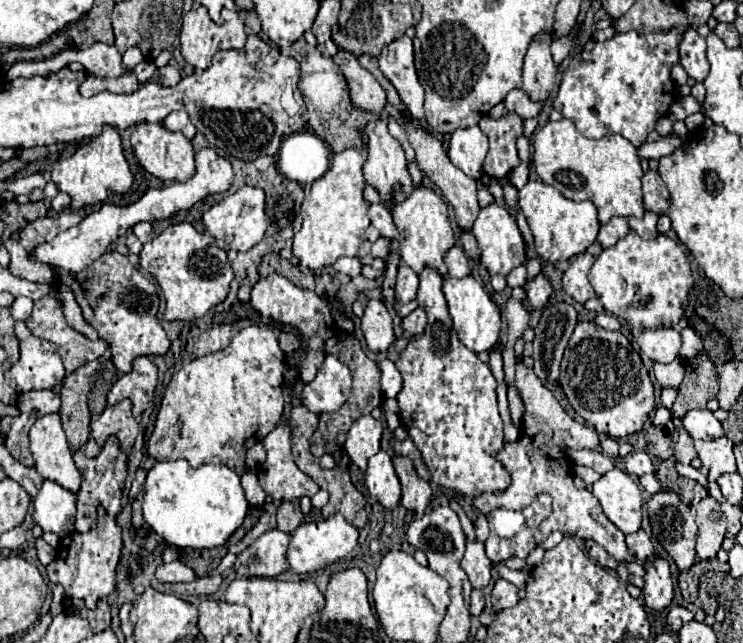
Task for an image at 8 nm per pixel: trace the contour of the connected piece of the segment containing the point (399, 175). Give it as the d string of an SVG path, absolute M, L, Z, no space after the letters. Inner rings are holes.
M369 122L365 126L365 134L369 138L369 156L363 166L365 182L371 184L383 196L383 204L391 208L389 198L393 196L393 184L401 184L403 192L399 196L407 196L407 192L413 188L407 172L405 152L401 144L389 134L385 122Z

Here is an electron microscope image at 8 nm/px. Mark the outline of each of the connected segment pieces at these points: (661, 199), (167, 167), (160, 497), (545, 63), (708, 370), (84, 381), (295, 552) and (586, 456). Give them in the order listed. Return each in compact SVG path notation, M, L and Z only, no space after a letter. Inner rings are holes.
M647 170L643 174L643 202L645 210L655 214L665 214L669 208L669 192L655 170Z
M139 122L131 134L131 146L139 164L153 176L171 182L183 182L195 174L193 146L181 132L171 132L159 122Z
M187 460L157 462L145 480L143 518L165 542L179 548L215 548L223 546L229 536L243 524L247 500L241 478L223 466L203 464L193 468Z
M539 32L533 36L527 54L525 54L525 66L523 66L523 90L531 96L531 100L547 100L557 66L553 64L551 58L551 34L549 32Z
M707 354L695 356L685 363L685 378L679 388L677 400L671 408L673 416L683 418L693 408L705 408L719 390L718 375Z
M92 361L79 366L75 372L67 374L63 380L63 388L59 392L61 396L61 422L63 430L67 434L67 442L71 452L77 452L91 434L91 414L87 408L87 392L92 386L92 376L102 369L99 362Z
M335 514L323 522L305 522L293 532L289 542L287 558L289 558L291 570L297 574L309 574L319 568L325 568L345 558L357 546L357 538L359 538L359 530L353 524L349 524L341 514Z
M563 448L563 452L569 456L569 460L573 464L583 464L593 468L599 474L607 474L609 470L615 468L613 460L605 454L601 454L599 450L571 450L571 448Z

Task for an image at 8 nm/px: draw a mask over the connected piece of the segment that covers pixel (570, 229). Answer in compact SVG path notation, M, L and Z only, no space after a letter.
M535 180L527 182L519 190L519 206L527 218L527 224L533 232L535 238L535 252L543 260L559 262L559 260L569 260L581 252L585 252L597 238L599 232L599 220L597 220L597 208L585 200L585 202L575 202L569 198L563 198L557 188Z

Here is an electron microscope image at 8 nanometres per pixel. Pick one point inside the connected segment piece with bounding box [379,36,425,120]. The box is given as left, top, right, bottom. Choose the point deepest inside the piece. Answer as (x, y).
(396, 61)

